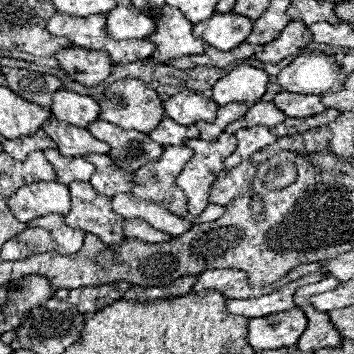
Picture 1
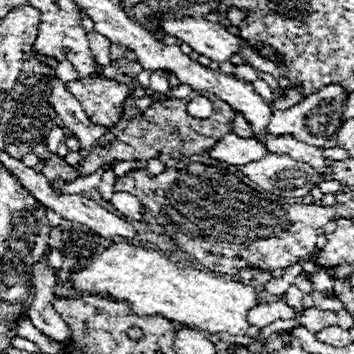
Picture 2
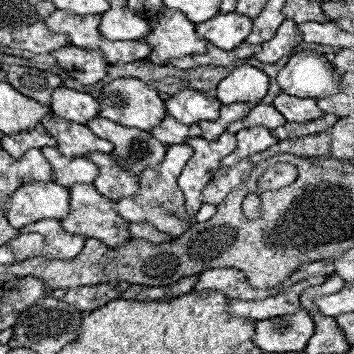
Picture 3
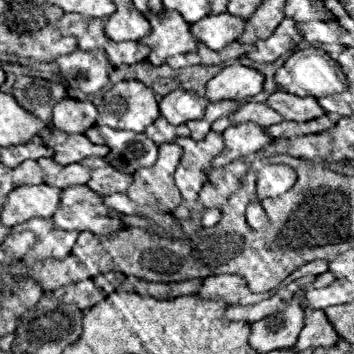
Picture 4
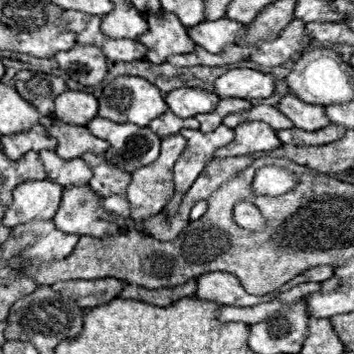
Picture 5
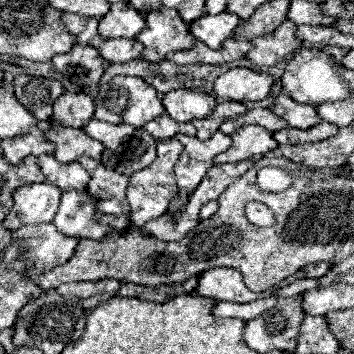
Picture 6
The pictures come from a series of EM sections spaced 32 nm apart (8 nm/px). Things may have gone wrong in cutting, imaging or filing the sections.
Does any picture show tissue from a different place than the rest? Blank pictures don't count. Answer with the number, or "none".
2

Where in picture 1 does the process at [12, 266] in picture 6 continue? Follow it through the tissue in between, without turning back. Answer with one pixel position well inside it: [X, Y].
[69, 241]

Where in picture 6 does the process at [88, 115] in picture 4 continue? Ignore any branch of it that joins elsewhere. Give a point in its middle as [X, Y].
[74, 109]

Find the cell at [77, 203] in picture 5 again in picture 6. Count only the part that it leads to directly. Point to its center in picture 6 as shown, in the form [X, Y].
[75, 218]

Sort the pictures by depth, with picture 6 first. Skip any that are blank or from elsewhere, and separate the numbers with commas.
6, 5, 4, 3, 1

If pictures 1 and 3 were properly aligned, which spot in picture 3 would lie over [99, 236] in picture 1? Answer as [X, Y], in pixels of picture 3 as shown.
[102, 240]

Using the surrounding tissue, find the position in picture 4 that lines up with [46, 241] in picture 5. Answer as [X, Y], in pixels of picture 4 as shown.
[45, 242]

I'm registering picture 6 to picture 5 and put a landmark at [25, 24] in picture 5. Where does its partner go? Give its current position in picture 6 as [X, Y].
[23, 27]

